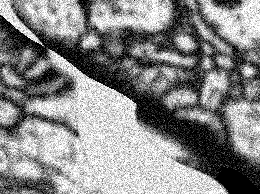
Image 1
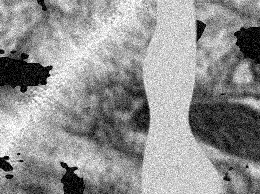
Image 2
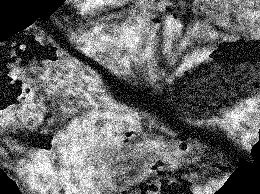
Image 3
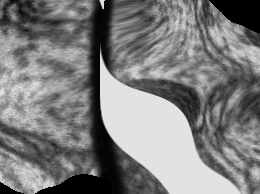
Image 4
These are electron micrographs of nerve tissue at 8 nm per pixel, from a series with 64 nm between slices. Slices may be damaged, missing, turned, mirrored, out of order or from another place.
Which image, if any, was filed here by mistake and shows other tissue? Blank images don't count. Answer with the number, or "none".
none

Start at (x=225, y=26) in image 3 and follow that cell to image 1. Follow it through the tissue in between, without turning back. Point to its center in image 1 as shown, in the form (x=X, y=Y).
(x=257, y=86)

